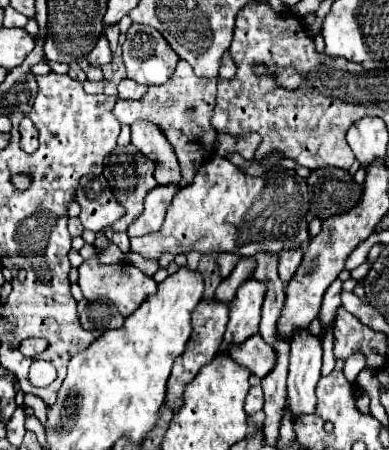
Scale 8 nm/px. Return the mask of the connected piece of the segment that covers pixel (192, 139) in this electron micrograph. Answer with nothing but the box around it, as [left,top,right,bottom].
[113,60,217,184]

